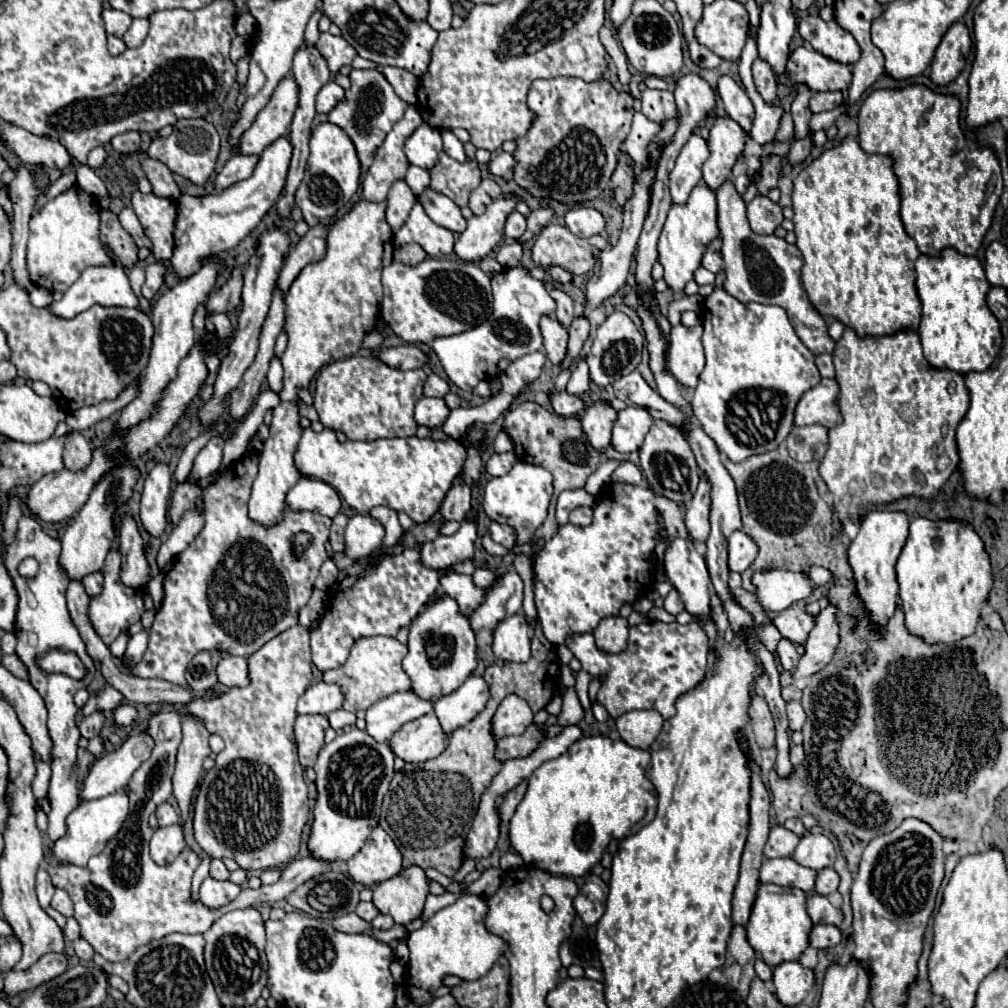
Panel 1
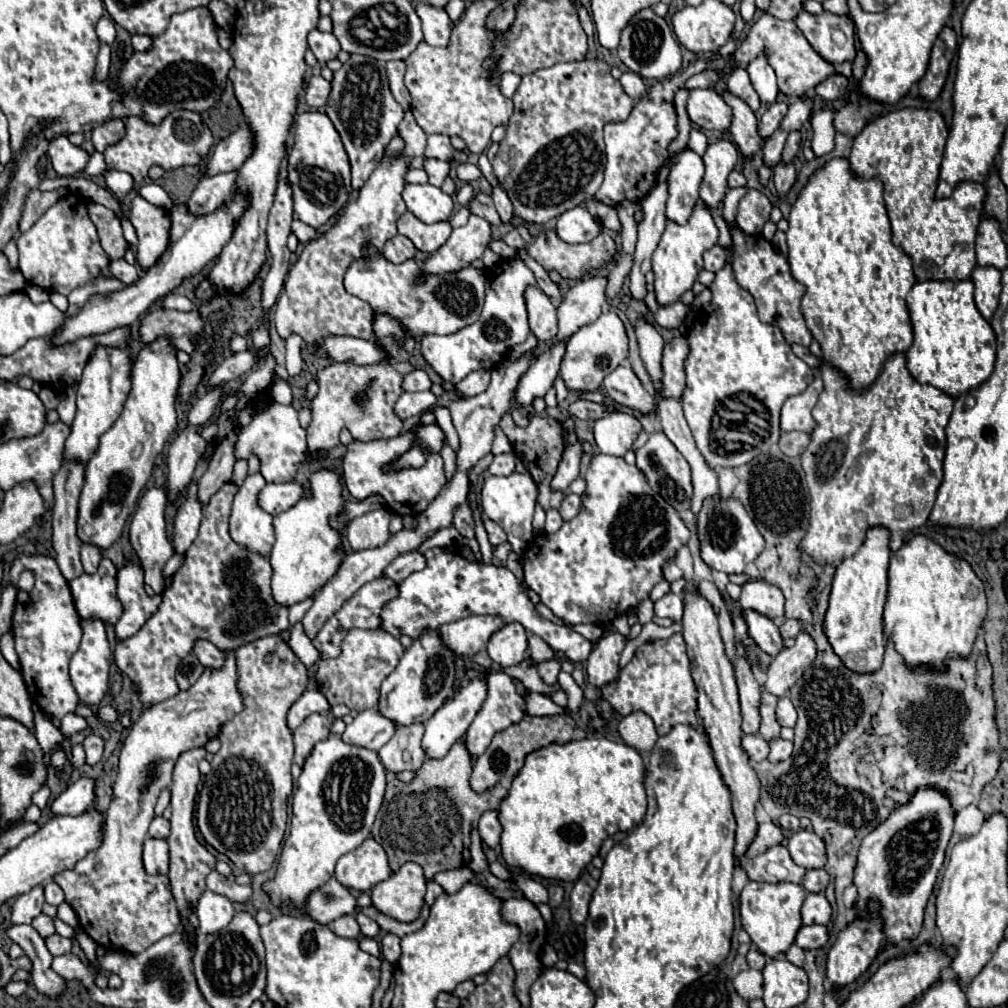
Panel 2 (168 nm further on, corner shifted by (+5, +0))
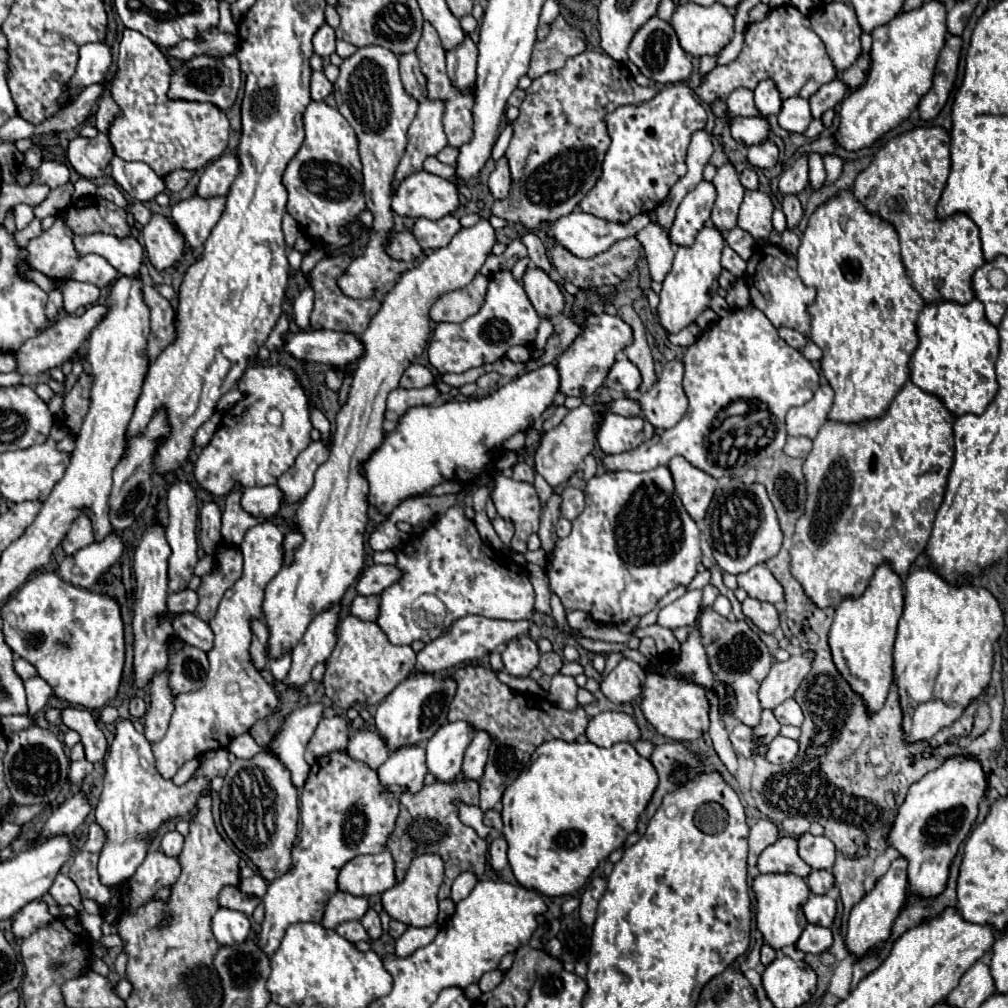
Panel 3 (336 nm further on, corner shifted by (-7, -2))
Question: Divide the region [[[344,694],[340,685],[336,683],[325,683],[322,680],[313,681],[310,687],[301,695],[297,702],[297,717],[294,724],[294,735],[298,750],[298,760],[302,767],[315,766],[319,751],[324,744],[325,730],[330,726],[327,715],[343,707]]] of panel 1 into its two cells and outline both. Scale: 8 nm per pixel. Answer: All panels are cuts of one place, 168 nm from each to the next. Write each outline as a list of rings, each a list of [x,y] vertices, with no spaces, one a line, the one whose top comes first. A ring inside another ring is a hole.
[[[313,681],[298,699],[297,714],[321,714],[327,716],[343,707],[344,694],[340,685]]]
[[[297,714],[294,735],[298,750],[298,760],[302,767],[315,766],[319,751],[324,744],[325,730],[330,726],[325,715]]]

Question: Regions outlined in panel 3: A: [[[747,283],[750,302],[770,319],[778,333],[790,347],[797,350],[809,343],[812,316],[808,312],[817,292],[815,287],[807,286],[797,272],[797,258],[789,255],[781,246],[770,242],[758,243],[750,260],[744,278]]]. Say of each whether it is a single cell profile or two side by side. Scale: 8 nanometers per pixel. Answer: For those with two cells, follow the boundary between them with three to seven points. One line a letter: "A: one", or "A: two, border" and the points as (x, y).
A: two, border (777, 329), (780, 326), (793, 328), (802, 332), (807, 337)

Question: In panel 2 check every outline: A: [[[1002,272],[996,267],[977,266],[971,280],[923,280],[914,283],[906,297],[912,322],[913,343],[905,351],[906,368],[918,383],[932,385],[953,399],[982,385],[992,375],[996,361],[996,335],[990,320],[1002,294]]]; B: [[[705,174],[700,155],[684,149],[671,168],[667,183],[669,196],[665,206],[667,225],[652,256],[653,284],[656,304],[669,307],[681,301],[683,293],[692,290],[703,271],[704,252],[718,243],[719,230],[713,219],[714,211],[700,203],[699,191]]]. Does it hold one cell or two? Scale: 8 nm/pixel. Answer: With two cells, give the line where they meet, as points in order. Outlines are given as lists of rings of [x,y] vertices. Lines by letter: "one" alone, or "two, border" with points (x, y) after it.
A: two, border (971, 280), (975, 307), (988, 321)
B: two, border (699, 203), (692, 209), (684, 223), (679, 224), (673, 220), (667, 220)

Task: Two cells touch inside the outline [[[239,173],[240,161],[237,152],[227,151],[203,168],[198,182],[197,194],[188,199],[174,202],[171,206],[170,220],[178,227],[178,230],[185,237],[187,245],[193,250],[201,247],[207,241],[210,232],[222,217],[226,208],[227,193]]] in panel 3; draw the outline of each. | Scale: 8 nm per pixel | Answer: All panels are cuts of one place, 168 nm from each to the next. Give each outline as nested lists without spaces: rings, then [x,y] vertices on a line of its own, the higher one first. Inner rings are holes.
[[[225,152],[218,159],[208,163],[201,171],[197,196],[227,196],[232,182],[240,173],[240,161],[237,152]]]
[[[227,196],[193,197],[174,202],[171,206],[170,220],[185,237],[187,245],[193,250],[207,241],[210,232],[226,208]]]

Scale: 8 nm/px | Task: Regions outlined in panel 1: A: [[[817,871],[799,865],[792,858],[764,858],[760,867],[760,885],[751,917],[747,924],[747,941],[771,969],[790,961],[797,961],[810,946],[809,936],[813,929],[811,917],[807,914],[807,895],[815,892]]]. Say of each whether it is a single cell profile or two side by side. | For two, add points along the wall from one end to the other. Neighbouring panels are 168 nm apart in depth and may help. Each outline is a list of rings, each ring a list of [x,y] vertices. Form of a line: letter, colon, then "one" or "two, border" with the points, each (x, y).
A: two, border (760, 884), (772, 883), (800, 888), (807, 894)

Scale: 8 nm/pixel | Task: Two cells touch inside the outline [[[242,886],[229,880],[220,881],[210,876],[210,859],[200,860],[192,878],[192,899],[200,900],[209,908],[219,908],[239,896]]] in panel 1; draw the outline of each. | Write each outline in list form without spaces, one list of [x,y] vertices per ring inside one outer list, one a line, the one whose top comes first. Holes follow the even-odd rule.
[[[205,857],[202,861],[200,860],[192,878],[192,899],[199,900],[199,886],[208,876],[210,876],[210,859]]]
[[[208,876],[199,886],[199,900],[209,908],[219,908],[239,896],[242,886]]]

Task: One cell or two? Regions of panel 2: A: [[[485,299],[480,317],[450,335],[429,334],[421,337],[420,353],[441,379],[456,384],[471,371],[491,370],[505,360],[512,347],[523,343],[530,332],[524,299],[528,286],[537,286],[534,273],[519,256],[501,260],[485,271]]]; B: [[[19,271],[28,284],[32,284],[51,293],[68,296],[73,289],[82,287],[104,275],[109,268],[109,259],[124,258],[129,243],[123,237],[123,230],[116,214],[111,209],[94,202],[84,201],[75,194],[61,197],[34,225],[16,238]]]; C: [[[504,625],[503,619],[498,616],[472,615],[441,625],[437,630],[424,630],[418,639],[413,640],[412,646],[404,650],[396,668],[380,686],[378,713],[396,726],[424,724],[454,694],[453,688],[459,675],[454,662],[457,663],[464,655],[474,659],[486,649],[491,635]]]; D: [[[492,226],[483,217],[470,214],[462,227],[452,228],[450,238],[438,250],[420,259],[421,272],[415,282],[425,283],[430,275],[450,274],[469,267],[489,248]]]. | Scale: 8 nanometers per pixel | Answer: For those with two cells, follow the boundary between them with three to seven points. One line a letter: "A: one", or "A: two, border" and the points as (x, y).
A: one
B: two, border (86, 201), (87, 216), (95, 228), (101, 248), (109, 258)
C: two, border (435, 630), (434, 632), (453, 653), (456, 660)
D: one

